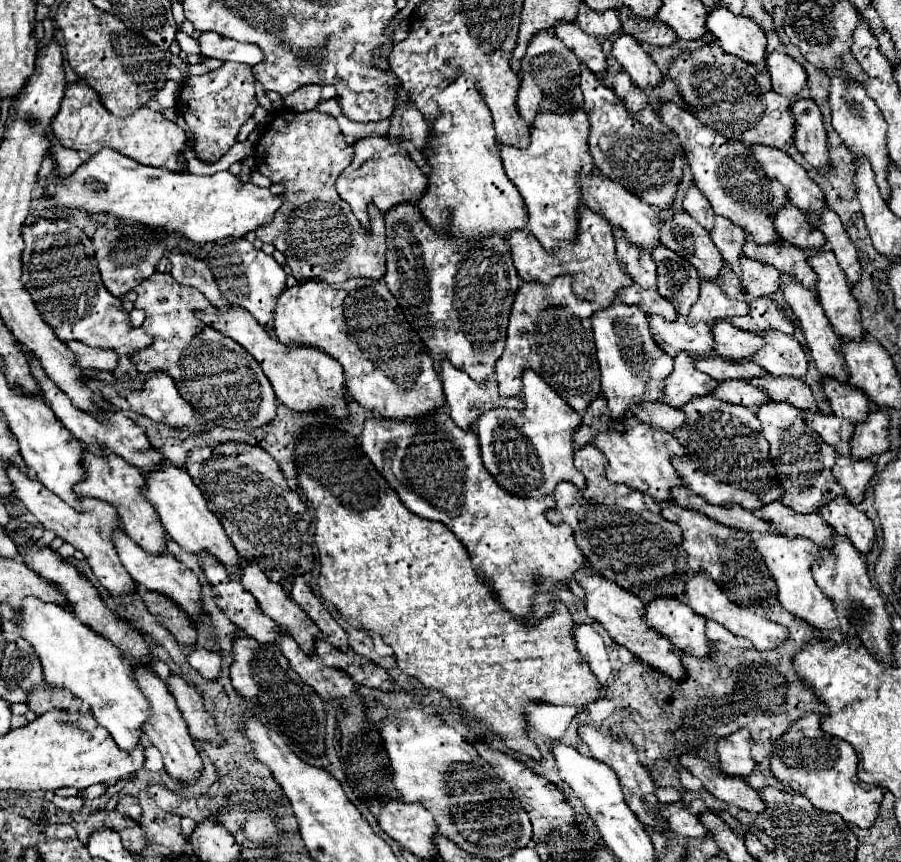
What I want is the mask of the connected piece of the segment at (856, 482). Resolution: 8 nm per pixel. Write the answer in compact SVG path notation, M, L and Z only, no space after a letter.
M839 455L833 467L833 475L839 485L847 491L847 499L859 505L865 499L871 477L875 475L875 463L867 459L853 459Z

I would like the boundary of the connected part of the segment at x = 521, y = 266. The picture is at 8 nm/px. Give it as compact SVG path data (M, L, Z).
M581 207L579 213L581 215L579 215L577 241L561 247L557 255L549 255L529 231L515 231L509 235L507 241L511 245L511 255L513 255L517 273L523 281L535 281L535 283L549 285L549 283L553 283L553 279L557 275L573 275L575 277L573 279L575 295L579 295L579 299L597 303L601 309L605 309L615 301L617 291L623 287L629 287L633 281L629 279L629 275L623 271L623 267L617 261L611 225L591 209Z

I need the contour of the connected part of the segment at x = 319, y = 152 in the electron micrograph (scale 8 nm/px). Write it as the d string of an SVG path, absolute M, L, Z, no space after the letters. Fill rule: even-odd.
M283 109L277 111L267 131L261 135L259 143L255 145L255 163L261 173L265 173L273 183L285 185L285 203L275 213L273 223L259 227L255 231L257 239L263 243L271 243L277 251L281 251L287 259L287 265L291 269L291 275L297 281L307 279L323 279L327 283L345 283L353 277L367 277L373 281L379 281L385 275L385 221L383 215L371 207L371 233L361 227L361 223L355 219L351 207L337 195L335 191L335 179L337 175L351 163L353 159L353 147L345 143L345 137L335 121L335 117L319 113L319 111L291 111Z

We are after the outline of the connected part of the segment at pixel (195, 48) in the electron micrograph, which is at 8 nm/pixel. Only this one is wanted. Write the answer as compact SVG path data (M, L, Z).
M177 31L177 41L179 41L179 45L181 45L181 49L189 55L189 53L199 53L199 43L197 43L197 39L193 39L193 37L189 37L189 35L185 35L183 31Z

